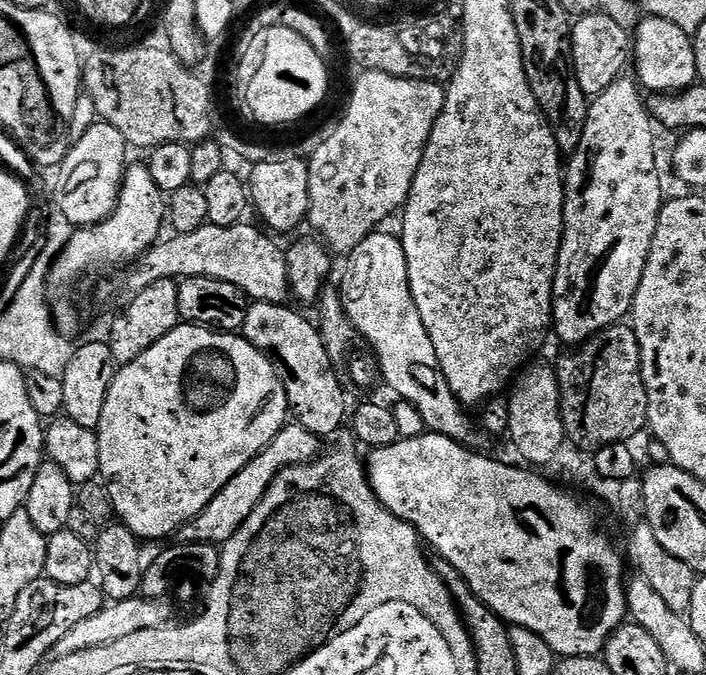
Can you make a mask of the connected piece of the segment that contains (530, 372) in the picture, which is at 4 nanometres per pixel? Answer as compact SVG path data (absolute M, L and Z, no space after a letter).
M540 359L528 361L517 373L507 397L510 406L509 441L512 440L517 452L526 460L524 462L536 468L547 467L566 440L564 423L561 420L560 387L556 370L550 362L548 364Z

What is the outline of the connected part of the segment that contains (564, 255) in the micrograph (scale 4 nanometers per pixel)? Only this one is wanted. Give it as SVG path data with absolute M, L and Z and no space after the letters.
M621 78L614 81L602 94L598 94L589 103L586 126L582 130L582 140L570 154L569 162L564 172L564 233L560 243L560 253L556 263L556 273L552 283L552 323L554 325L554 336L568 346L579 346L589 340L595 332L606 330L612 324L619 324L632 311L632 299L638 290L638 282L642 282L642 270L646 270L646 258L650 254L650 246L654 242L654 230L658 230L658 218L660 210L666 203L666 195L660 189L660 172L656 169L656 140L652 137L654 121L648 115L648 106L642 95L642 88L635 79Z

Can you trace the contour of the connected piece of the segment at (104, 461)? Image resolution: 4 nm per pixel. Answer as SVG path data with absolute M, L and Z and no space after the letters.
M183 322L177 324L174 330L170 330L170 334L154 342L154 346L138 354L134 362L123 365L117 371L106 394L106 406L102 406L102 422L99 428L95 429L100 455L99 479L108 489L110 502L119 523L127 527L141 541L164 539L167 541L169 539L167 536L171 532L172 535L179 533L184 525L191 524L202 510L206 510L206 506L218 494L218 490L222 490L222 486L226 486L226 482L230 482L230 478L234 478L234 474L238 474L238 470L242 470L246 462L253 460L284 429L289 416L286 390L278 374L274 374L274 366L270 366L267 358L249 340L244 339L243 335L225 334L198 324Z

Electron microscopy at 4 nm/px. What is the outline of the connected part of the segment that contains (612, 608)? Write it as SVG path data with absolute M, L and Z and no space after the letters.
M425 431L424 435L415 436L409 440L401 438L394 446L371 449L366 456L368 482L374 490L378 502L382 502L382 506L386 506L386 510L390 510L395 516L412 525L419 533L421 541L429 549L432 547L439 559L450 562L450 566L454 566L454 570L458 570L458 574L462 574L462 578L466 578L470 590L474 590L476 597L486 606L490 606L490 610L494 610L494 614L501 616L505 624L525 628L538 634L538 638L542 638L542 642L546 642L546 646L550 646L557 657L600 656L608 637L625 623L628 616L626 575L624 576L625 557L621 553L620 557L616 553L615 546L600 533L600 528L596 525L591 510L578 497L571 496L570 493L563 492L560 488L555 488L550 481L535 476L536 472L527 467L515 468L512 464L503 464L500 460L491 460L488 456L479 456L480 454L479 451L458 443L457 440L439 436L436 432Z

